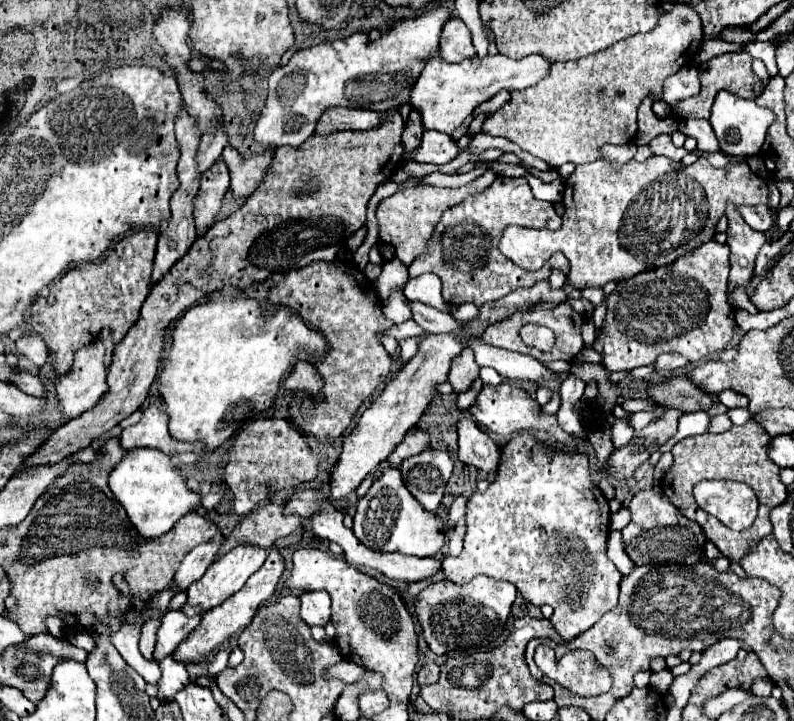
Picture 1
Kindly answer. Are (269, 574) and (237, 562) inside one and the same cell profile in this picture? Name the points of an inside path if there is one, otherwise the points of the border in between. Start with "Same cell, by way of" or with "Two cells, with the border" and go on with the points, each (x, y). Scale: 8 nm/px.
Two cells, with the border (202, 616), (214, 610), (214, 607), (222, 605), (236, 591), (240, 591), (246, 584), (246, 581), (258, 569), (262, 568), (269, 555), (268, 551)

